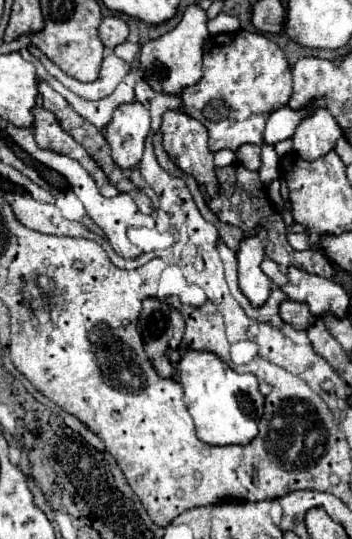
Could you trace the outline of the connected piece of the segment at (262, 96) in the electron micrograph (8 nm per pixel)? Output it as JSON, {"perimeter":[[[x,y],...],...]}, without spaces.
{"perimeter":[[[258,32],[210,36],[204,44],[204,74],[198,84],[182,90],[184,112],[200,120],[210,134],[210,150],[238,150],[242,144],[262,144],[266,120],[272,110],[286,106],[293,81],[284,52]]]}

